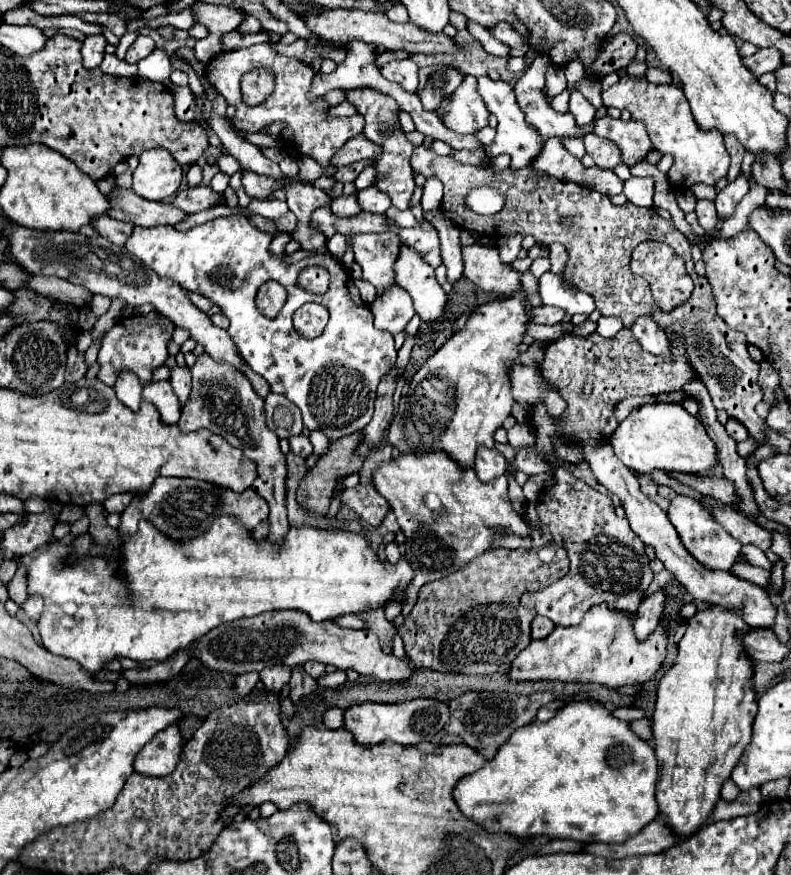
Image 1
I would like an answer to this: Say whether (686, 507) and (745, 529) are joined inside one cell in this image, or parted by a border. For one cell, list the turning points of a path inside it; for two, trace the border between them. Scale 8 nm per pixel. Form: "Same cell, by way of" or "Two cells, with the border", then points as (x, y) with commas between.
Two cells, with the border (698, 500), (699, 504), (705, 510), (708, 510), (709, 514), (713, 515), (715, 522), (718, 522), (719, 526), (722, 526), (743, 546)

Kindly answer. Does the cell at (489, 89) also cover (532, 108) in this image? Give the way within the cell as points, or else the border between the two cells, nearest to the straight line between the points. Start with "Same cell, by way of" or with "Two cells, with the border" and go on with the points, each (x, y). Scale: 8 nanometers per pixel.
Two cells, with the border (514, 87), (516, 101), (518, 102), (519, 108), (523, 111), (527, 124), (534, 126), (535, 130), (538, 130), (538, 133), (544, 138), (544, 141)

